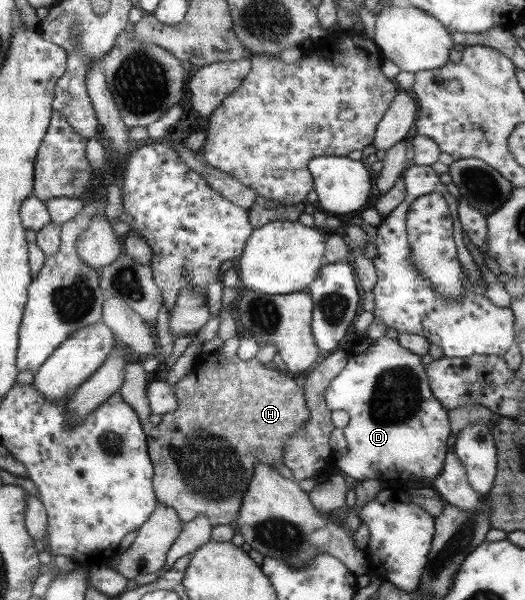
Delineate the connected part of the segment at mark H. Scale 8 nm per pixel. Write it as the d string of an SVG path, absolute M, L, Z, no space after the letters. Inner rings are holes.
M220 349L214 352L201 354L201 358L196 362L196 366L194 366L191 372L180 380L180 382L177 382L176 386L179 402L178 410L163 415L163 418L158 425L151 426L147 429L150 456L152 457L155 466L153 483L155 491L157 492L159 504L170 505L172 508L175 508L181 516L181 519L186 523L197 519L200 515L206 515L210 518L214 526L220 526L220 524L232 524L232 522L236 522L239 517L243 498L245 497L250 481L254 476L255 464L257 462L265 462L266 464L274 464L274 466L276 466L278 460L284 464L285 444L297 430L300 430L305 425L307 418L310 416L310 409L308 409L308 403L306 403L305 388L301 386L298 381L296 382L296 380L288 377L288 373L274 368L272 365L266 365L257 358L246 361L242 360L236 354L232 359L228 359Z

